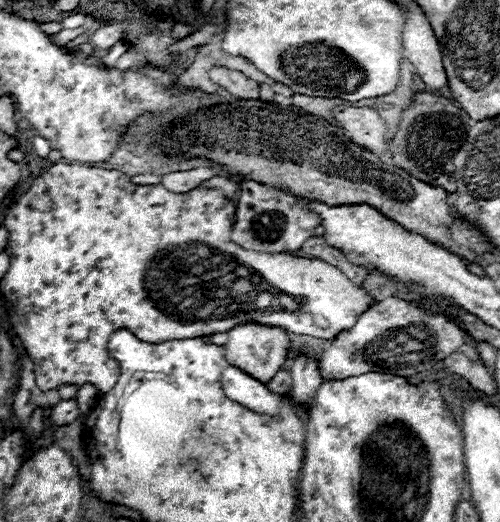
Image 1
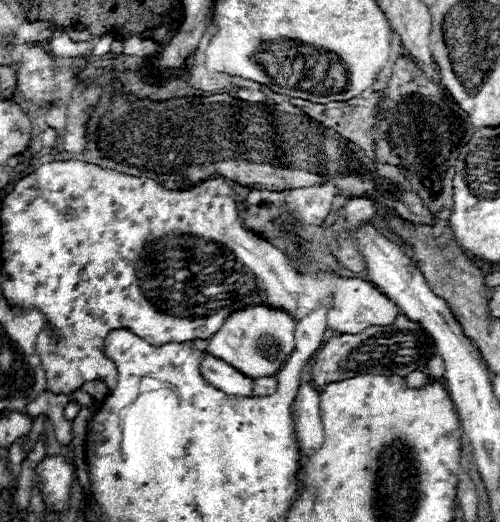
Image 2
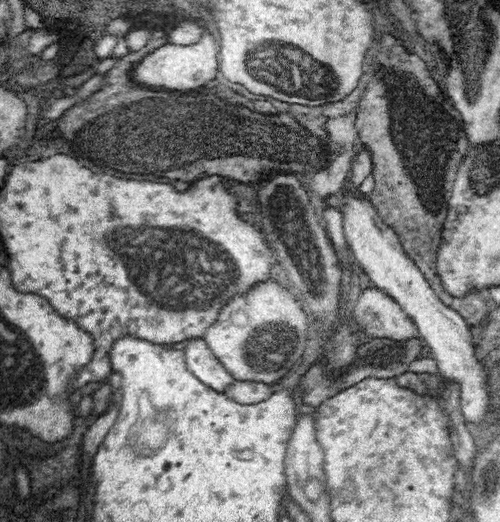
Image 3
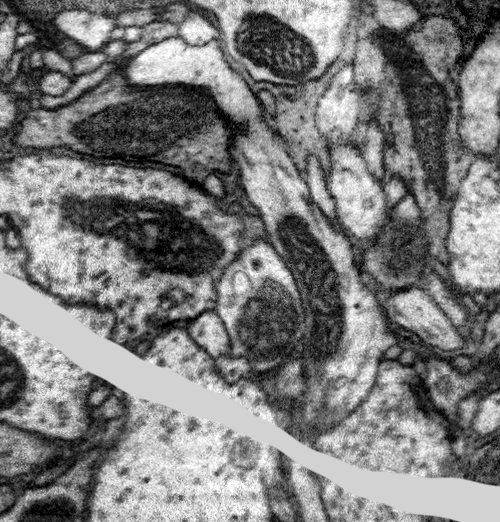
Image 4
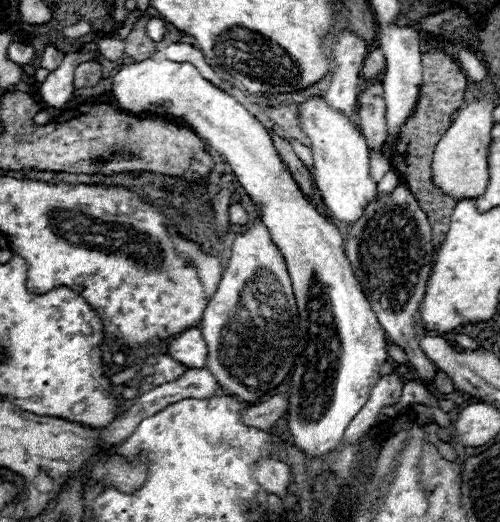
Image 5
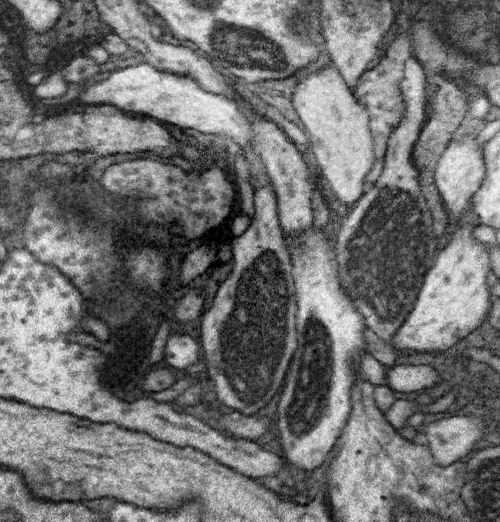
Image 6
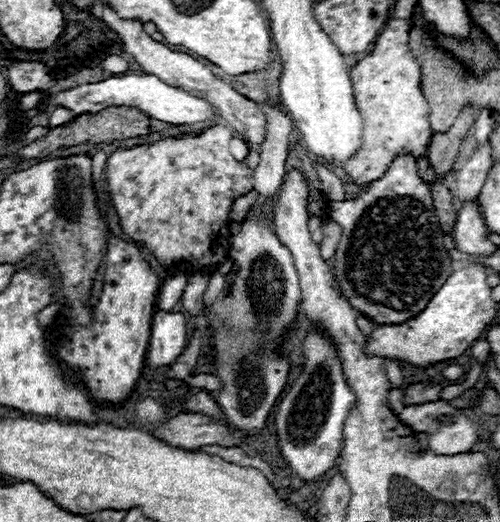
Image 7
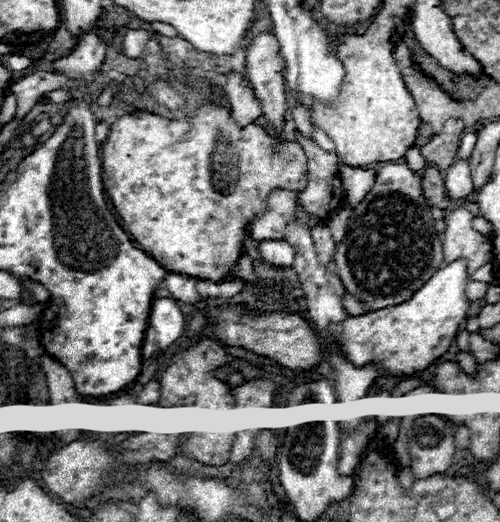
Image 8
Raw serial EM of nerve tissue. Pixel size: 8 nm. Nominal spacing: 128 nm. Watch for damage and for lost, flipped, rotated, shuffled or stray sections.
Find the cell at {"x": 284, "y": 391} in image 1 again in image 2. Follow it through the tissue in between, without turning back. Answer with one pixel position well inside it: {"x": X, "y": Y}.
{"x": 265, "y": 386}

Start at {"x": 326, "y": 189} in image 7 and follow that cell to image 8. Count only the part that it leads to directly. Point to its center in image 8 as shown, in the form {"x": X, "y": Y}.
{"x": 302, "y": 120}

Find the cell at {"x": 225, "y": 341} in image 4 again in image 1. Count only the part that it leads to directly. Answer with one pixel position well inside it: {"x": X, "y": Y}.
{"x": 253, "y": 394}

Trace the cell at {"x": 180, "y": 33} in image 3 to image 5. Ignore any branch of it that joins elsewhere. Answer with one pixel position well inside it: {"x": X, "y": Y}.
{"x": 182, "y": 52}

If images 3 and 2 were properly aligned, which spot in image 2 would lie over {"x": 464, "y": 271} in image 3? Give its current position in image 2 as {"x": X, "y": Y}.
{"x": 466, "y": 266}

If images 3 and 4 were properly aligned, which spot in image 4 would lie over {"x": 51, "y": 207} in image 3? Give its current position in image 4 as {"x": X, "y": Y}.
{"x": 58, "y": 193}

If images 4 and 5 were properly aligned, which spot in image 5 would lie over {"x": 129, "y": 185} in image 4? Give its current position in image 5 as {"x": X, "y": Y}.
{"x": 125, "y": 203}

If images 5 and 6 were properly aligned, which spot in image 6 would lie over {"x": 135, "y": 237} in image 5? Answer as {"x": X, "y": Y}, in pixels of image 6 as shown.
{"x": 140, "y": 233}

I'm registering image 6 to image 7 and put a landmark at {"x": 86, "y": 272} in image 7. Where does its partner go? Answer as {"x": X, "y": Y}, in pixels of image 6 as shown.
{"x": 87, "y": 279}

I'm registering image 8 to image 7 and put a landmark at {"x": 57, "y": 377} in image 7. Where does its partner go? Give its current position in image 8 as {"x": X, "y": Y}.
{"x": 55, "y": 367}

